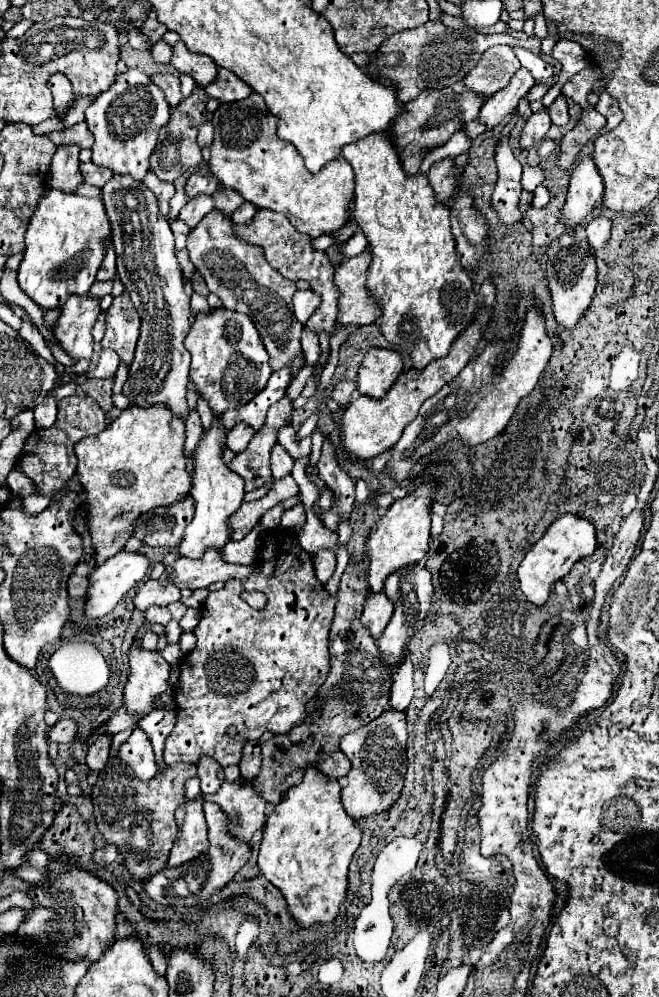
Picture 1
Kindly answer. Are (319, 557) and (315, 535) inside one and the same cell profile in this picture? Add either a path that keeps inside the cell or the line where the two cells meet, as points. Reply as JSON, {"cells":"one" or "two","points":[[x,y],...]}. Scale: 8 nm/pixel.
{"cells":"two","points":[[312,553],[325,549],[333,552],[333,554],[335,554],[335,556],[337,557],[337,569],[335,570],[333,577],[325,585]]}

